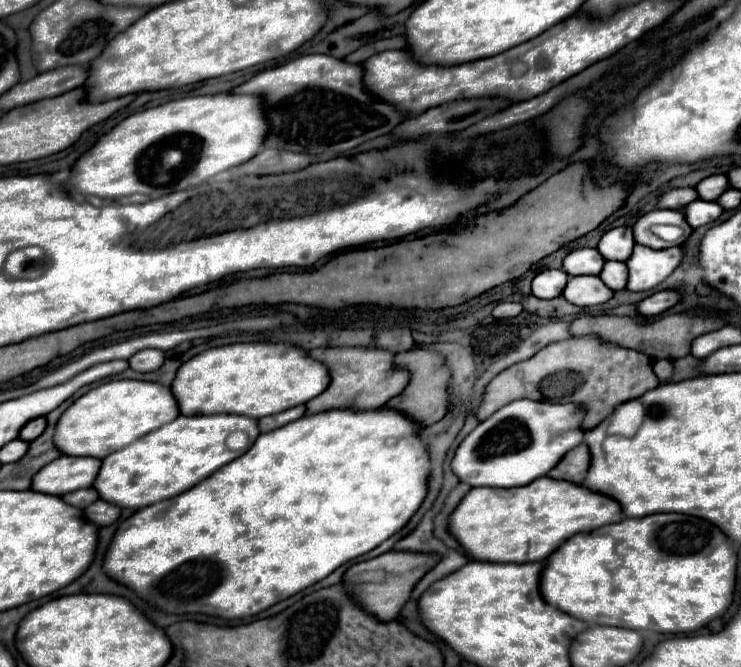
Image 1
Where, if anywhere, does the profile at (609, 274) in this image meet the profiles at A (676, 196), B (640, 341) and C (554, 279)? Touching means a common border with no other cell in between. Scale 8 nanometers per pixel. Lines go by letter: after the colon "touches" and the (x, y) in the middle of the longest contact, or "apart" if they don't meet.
A: apart
B: apart
C: apart

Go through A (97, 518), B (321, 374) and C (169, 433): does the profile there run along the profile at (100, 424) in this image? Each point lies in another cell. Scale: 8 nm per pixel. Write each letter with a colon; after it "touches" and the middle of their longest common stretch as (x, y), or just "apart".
A: apart
B: touches (175, 400)
C: touches (139, 437)

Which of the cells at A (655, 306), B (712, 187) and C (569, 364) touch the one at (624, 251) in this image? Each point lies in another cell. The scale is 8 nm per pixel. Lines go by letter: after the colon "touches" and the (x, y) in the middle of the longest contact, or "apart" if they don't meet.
A: apart
B: apart
C: apart

